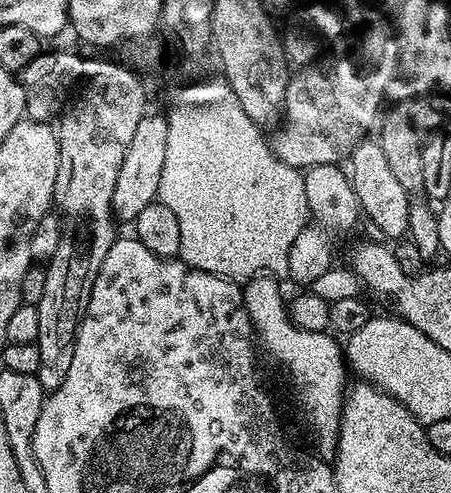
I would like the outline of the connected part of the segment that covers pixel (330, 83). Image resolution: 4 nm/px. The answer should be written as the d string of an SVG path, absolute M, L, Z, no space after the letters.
M370 29L362 42L351 53L330 53L319 56L308 65L303 65L286 84L282 108L284 116L280 124L269 134L268 144L272 152L294 169L305 171L314 165L337 165L345 162L357 145L375 128L379 120L378 108L394 77L399 74L398 38L386 29Z

